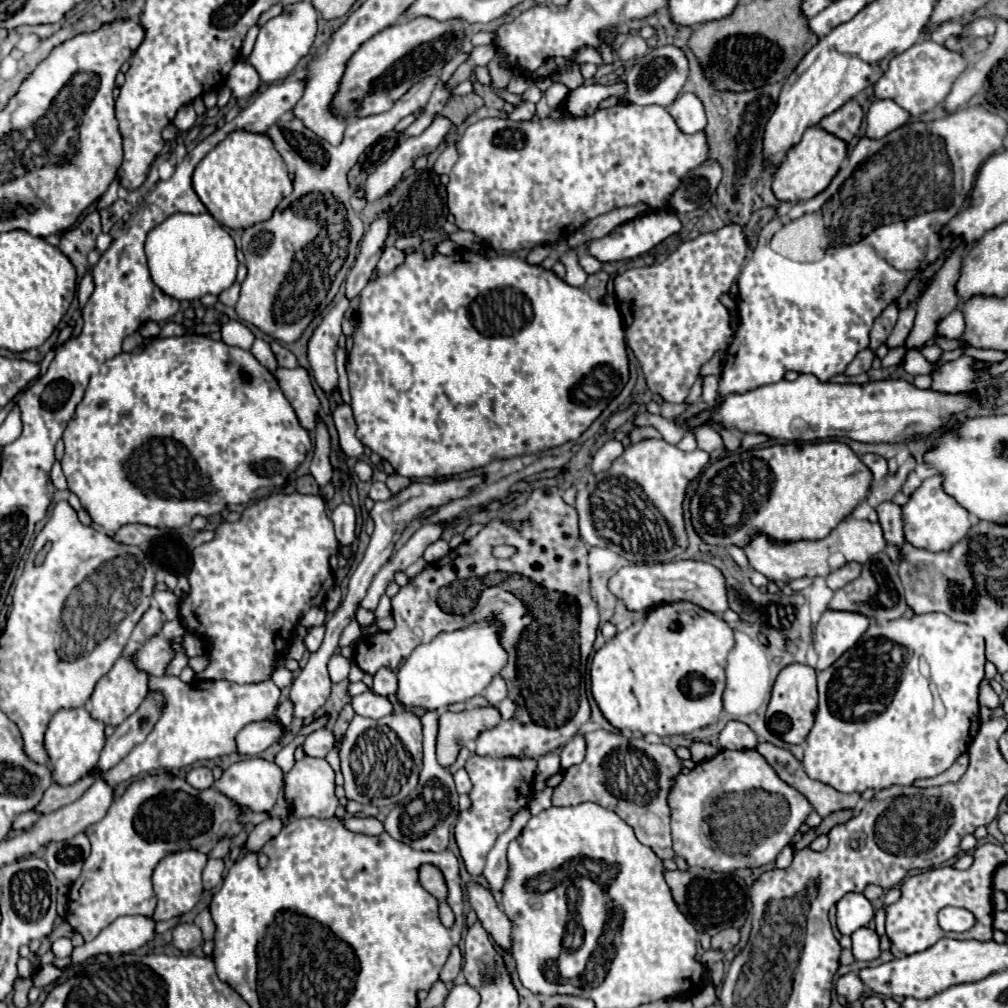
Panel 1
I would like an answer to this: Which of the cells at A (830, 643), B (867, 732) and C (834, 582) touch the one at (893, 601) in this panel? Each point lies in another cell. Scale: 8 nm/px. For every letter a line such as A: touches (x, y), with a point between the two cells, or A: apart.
A: touches (852, 612)
B: touches (888, 620)
C: touches (850, 580)

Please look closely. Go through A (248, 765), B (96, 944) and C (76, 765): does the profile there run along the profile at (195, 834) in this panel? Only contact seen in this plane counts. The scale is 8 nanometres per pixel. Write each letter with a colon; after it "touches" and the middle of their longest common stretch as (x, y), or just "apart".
A: touches (228, 798)
B: touches (114, 920)
C: apart

